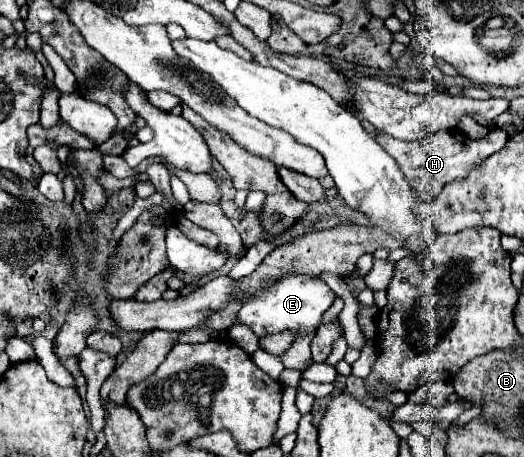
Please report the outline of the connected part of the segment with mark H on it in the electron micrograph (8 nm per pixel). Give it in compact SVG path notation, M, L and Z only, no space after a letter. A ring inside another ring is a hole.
M498 128L498 130L490 130L490 134L486 138L482 138L482 140L470 140L460 130L444 130L444 132L432 134L432 136L424 138L424 140L404 142L404 140L396 140L392 136L386 136L384 132L378 132L376 140L398 162L398 166L404 172L406 180L416 190L418 202L430 202L430 200L434 200L434 196L438 196L438 192L448 182L464 180L468 176L468 170L476 162L482 162L484 158L488 158L494 152L498 152L506 144L508 134Z

